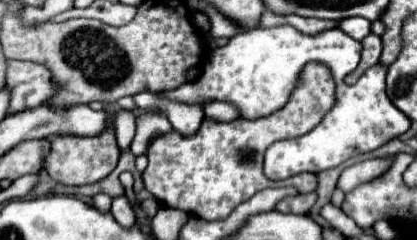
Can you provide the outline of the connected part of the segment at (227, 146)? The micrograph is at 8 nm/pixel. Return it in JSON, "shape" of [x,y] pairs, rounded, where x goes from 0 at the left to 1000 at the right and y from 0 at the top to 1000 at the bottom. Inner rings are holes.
{"shape":[[[739,263],[719,296],[719,321],[729,329],[710,346],[686,446],[643,488],[614,504],[561,496],[552,513],[513,513],[504,496],[489,496],[480,546],[460,571],[436,571],[412,546],[408,563],[384,563],[379,579],[369,579],[355,613],[355,696],[341,721],[350,788],[388,854],[422,863],[494,921],[542,913],[571,846],[585,846],[609,804],[638,779],[667,779],[671,763],[705,771],[719,804],[753,796],[753,721],[719,721],[686,754],[652,754],[652,771],[628,771],[628,754],[647,754],[628,721],[638,613],[647,613],[647,596],[667,579],[695,579],[739,554],[772,504],[772,488],[782,488],[782,463],[791,463],[806,429],[806,354],[782,271]]]}

